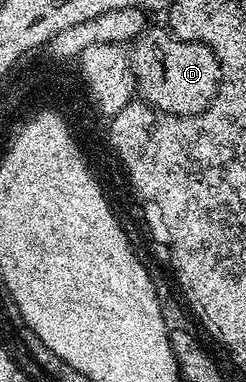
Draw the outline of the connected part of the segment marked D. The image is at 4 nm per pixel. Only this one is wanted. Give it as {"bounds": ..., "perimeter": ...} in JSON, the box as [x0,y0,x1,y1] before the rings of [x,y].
{"bounds":[129,27,219,116],"perimeter":[[[166,27],[144,28],[133,42],[129,61],[138,99],[150,104],[156,112],[196,116],[204,112],[219,93],[219,60],[215,52],[204,44],[178,40]]]}

